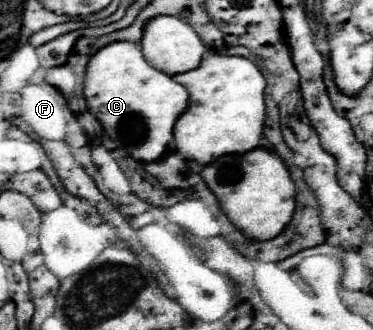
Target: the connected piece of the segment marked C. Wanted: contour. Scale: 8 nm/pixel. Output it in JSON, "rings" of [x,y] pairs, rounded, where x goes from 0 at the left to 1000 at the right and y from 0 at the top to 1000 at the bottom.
{"rings":[[[298,127],[233,188],[228,303],[287,412],[373,491],[426,485],[464,424],[464,376],[501,327],[507,285],[458,230],[399,200],[367,127]]]}

